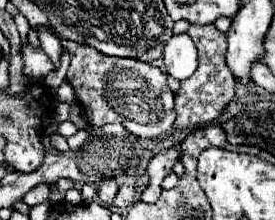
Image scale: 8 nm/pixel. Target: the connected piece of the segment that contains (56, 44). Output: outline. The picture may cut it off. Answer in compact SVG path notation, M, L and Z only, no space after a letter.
M39 31L39 39L41 39L41 49L49 55L49 59L53 59L55 69L59 69L61 53L63 53L61 41L53 33L49 33L49 31Z

